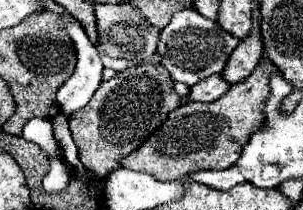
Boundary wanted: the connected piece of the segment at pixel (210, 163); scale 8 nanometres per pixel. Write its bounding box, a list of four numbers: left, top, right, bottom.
[121,60,277,180]

